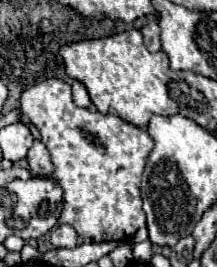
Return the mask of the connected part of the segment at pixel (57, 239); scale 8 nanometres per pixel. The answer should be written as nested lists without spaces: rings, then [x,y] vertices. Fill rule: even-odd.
[[[58,225],[50,231],[52,235],[52,245],[54,247],[76,247],[78,245],[78,235],[72,229],[72,225]]]

